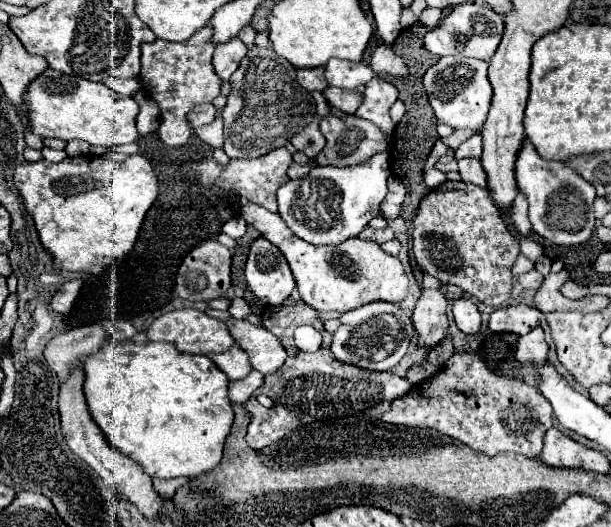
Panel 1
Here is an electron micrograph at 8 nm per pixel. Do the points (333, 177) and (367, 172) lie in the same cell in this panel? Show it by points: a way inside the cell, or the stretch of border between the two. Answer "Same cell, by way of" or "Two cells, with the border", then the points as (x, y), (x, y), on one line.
Same cell, by way of (349, 176)

